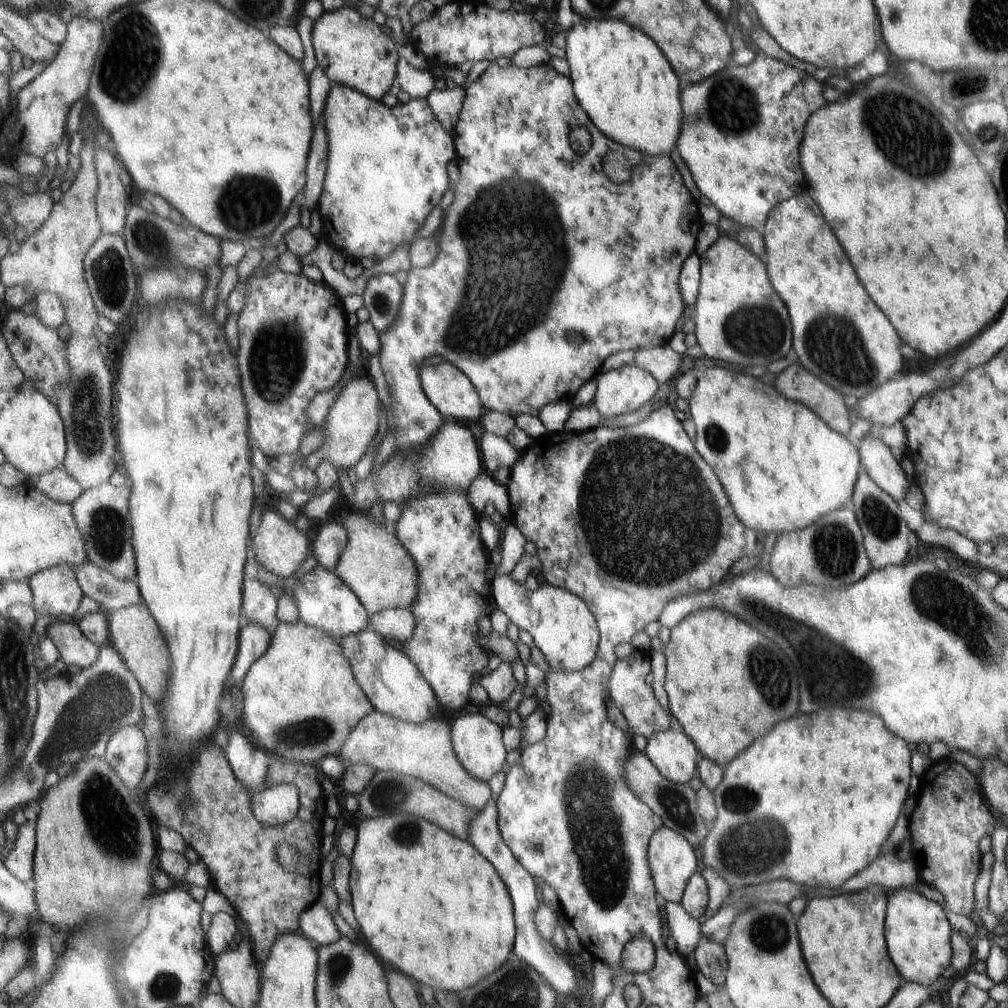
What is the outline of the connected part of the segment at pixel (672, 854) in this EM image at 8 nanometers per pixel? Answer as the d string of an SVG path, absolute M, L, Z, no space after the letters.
M662 827L651 839L649 859L653 868L657 889L665 901L680 902L685 899L686 889L694 872L698 868L698 858L694 854L694 845L682 833L670 827Z

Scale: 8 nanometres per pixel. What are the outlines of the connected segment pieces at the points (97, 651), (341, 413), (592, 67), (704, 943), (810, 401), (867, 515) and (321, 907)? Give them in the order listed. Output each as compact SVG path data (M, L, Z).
M58 621L50 626L48 636L67 666L89 669L101 659L102 646L84 634L79 622Z
M362 376L350 381L330 411L326 423L326 442L320 450L308 456L306 462L314 470L318 470L318 466L328 459L336 468L342 467L349 470L368 454L371 445L378 436L380 424L382 424L382 402L373 379L370 380L370 378Z
M583 19L566 35L570 64L570 78L574 81L581 105L589 112L594 122L611 138L630 148L654 155L670 155L678 148L684 106L682 106L682 82L673 64L666 58L660 45L642 30L618 19Z
M703 935L698 941L693 956L699 971L717 987L724 987L725 976L728 974L728 956L725 947Z
M792 364L782 374L778 374L776 376L776 388L784 398L794 400L794 402L802 402L816 416L820 416L820 420L823 420L830 428L833 428L846 438L850 438L850 428L852 428L850 425L850 408L846 407L844 397L816 375L806 372L803 366Z
M864 466L855 482L850 505L860 525L863 545L871 568L876 570L904 564L910 548L910 544L908 544L909 529L906 521L902 518L897 502L868 476Z
M321 899L304 911L300 920L302 933L318 946L334 944L343 935L330 909Z

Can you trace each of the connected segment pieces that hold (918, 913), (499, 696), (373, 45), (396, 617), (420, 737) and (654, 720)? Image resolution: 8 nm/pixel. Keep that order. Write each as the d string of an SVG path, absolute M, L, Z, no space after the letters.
M913 888L890 892L884 934L888 942L890 960L907 981L927 987L942 976L942 973L951 966L952 933L947 914L937 902L926 899Z
M508 661L502 662L496 670L485 673L480 682L488 690L492 704L498 706L504 706L520 686L515 675L515 668Z
M344 7L336 12L326 11L320 20L314 22L313 40L318 64L332 84L342 83L351 86L379 101L390 93L396 84L401 60L396 41L394 42L394 39L382 30L380 24L377 24L373 18L362 14L360 10Z
M390 609L372 617L372 628L386 638L405 643L415 636L418 621L410 609Z
M376 710L362 719L344 743L338 756L348 764L368 763L379 771L394 771L418 777L439 788L448 796L478 809L479 812L489 806L494 796L490 784L469 773L462 764L453 743L451 717L434 719L429 723L417 725Z
M634 650L625 659L620 659L610 683L609 694L612 701L621 710L630 726L632 735L639 734L652 738L657 732L672 728L672 712L666 712L658 702L654 688L648 684L648 676L652 674L652 656L646 651Z

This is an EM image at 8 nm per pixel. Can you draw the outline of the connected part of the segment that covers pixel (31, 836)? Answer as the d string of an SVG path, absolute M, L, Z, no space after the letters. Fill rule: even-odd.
M26 822L19 827L15 848L4 859L14 876L33 886L35 880L35 854L38 846L38 826Z

